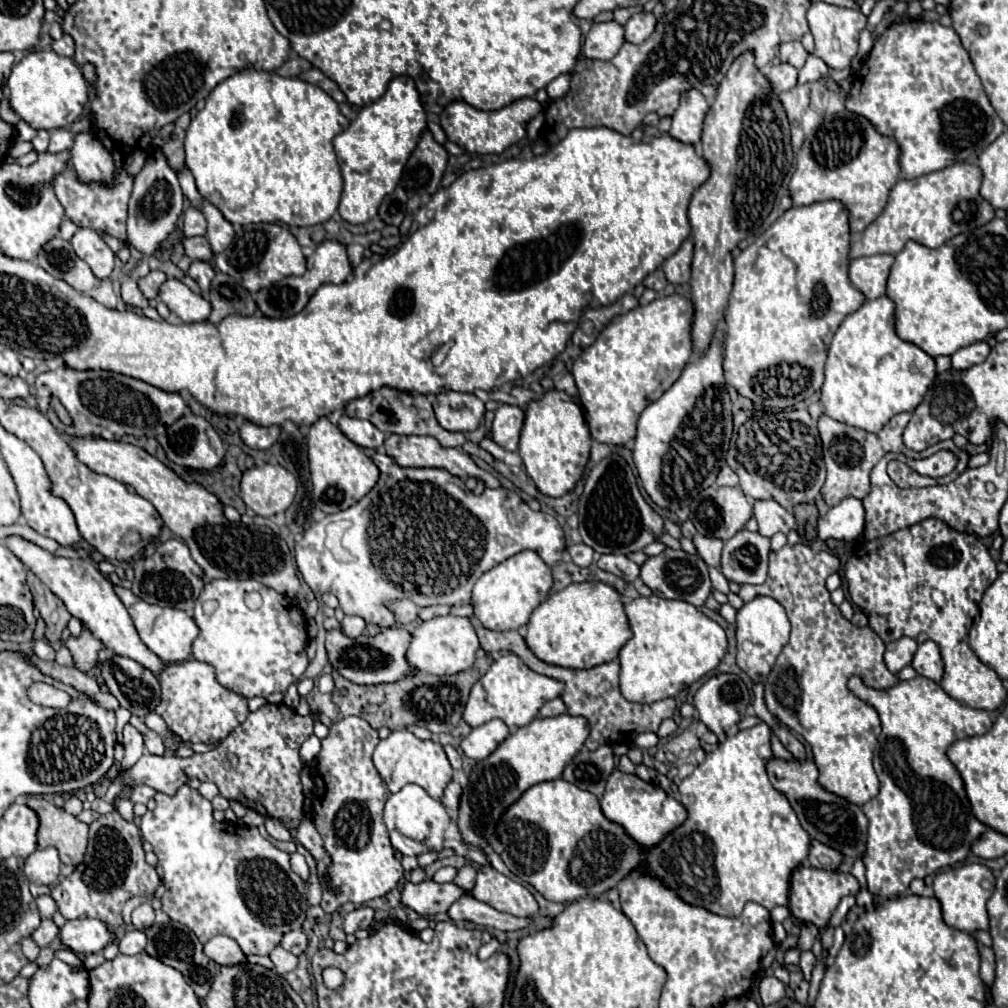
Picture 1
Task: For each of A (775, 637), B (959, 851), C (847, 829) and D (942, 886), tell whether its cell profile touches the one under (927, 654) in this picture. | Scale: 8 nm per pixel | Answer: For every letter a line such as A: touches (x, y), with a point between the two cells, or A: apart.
A: apart
B: touches (928, 678)
C: apart
D: apart

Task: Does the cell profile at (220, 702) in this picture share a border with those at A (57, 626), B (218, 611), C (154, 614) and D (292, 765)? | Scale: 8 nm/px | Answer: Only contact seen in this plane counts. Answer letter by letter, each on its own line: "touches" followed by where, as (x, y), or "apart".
A: apart
B: touches (217, 680)
C: touches (179, 661)
D: touches (236, 727)

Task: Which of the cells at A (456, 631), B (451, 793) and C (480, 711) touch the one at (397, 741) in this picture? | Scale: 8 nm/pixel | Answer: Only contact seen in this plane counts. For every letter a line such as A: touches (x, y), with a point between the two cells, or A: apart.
A: apart
B: touches (444, 789)
C: apart

